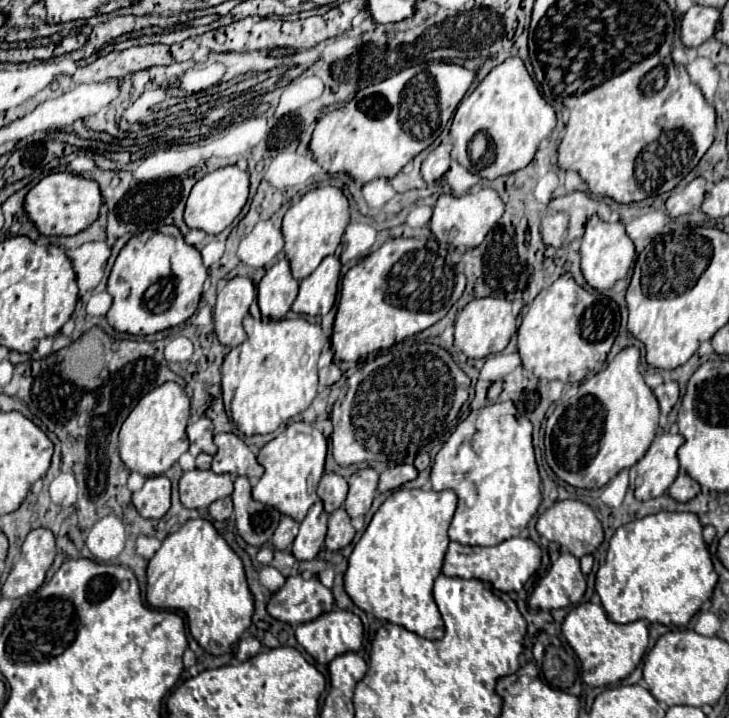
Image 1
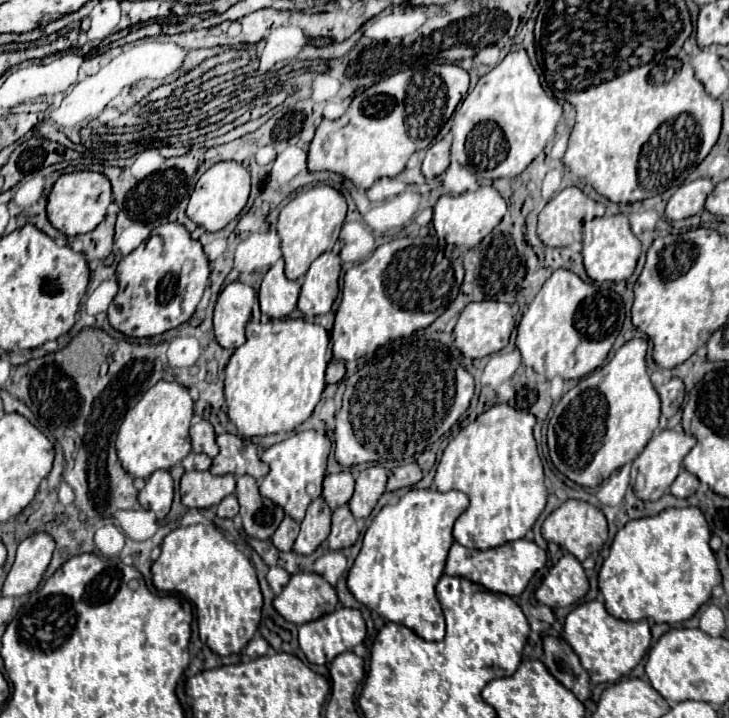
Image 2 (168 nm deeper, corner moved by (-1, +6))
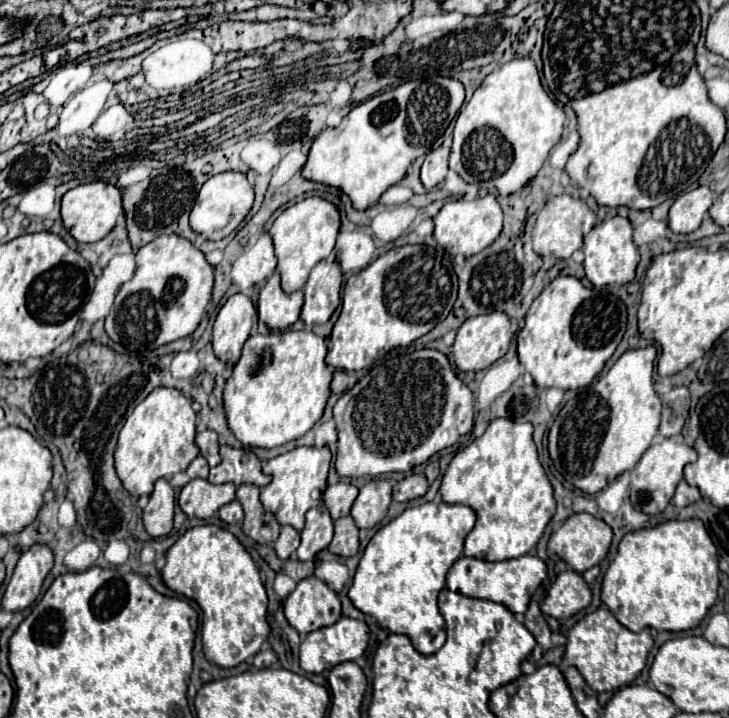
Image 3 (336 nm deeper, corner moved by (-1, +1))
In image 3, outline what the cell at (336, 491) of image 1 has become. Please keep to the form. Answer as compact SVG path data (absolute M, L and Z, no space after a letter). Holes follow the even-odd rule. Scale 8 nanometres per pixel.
M349 482L331 484L331 486L327 486L327 490L323 494L323 504L331 512L331 518L337 520L341 516L349 516L357 494L359 494L357 486L349 484Z

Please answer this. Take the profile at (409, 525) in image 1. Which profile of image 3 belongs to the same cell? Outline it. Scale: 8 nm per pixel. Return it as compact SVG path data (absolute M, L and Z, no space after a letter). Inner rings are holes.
M425 502L407 508L369 540L349 588L355 608L377 618L385 630L405 634L419 654L435 654L445 644L445 622L437 608L437 596L449 568L463 554L463 540L475 520L475 512L459 504Z

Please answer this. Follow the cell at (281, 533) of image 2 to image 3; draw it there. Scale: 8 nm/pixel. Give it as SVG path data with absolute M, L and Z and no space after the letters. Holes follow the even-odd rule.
M283 526L281 534L279 534L277 542L275 542L277 556L281 560L287 560L297 550L297 546L299 546L299 532L293 526Z

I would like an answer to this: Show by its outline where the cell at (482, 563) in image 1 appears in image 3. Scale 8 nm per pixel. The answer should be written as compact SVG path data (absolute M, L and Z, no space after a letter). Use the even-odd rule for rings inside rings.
M527 554L513 560L503 560L503 562L487 562L479 558L461 556L447 574L447 588L469 598L481 598L481 600L503 604L513 614L523 614L529 606L533 592L545 580L545 576L547 576L547 566L535 554Z

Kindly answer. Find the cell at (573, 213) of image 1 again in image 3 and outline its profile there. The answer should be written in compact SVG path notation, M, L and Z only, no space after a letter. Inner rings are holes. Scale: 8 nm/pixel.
M561 194L551 200L537 216L533 226L533 250L539 256L553 254L557 258L571 258L575 250L583 246L583 216L587 212L587 204L579 198L571 198L569 194Z

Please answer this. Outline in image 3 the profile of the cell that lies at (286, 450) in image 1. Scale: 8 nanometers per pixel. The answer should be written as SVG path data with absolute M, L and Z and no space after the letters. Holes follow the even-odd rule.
M295 448L287 454L281 454L269 462L265 462L263 472L271 474L273 480L269 486L261 490L261 504L267 512L273 512L281 526L289 524L297 532L305 526L305 512L321 504L322 495L327 488L327 472L331 464L329 448Z

